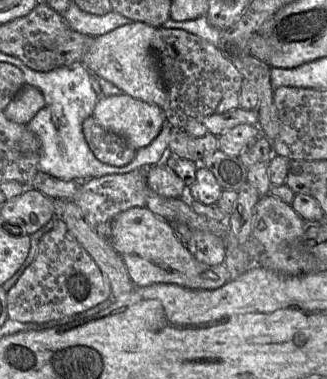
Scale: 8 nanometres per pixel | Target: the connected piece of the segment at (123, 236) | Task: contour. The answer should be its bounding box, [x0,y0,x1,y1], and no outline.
[110,206,231,290]

